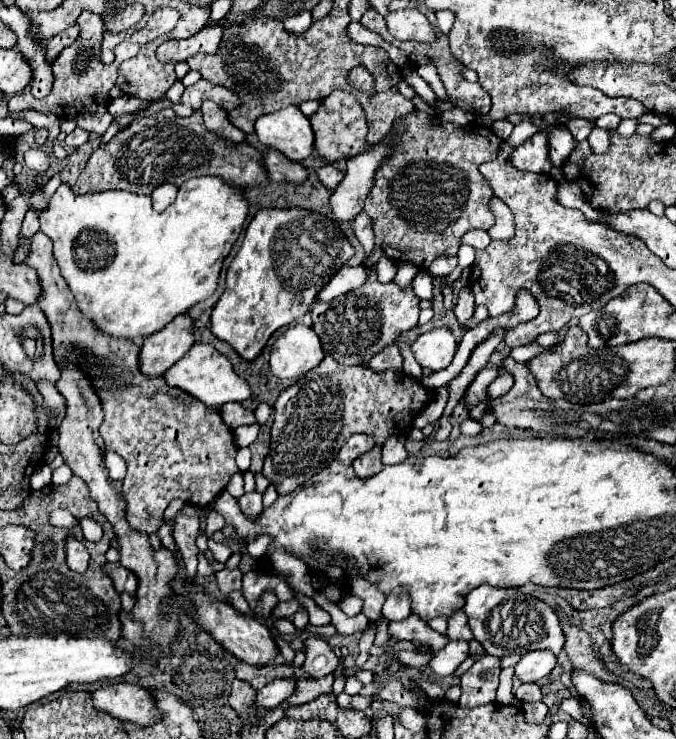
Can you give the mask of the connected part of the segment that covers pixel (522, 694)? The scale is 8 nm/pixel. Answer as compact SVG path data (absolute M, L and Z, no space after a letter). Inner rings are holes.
M521 684L515 690L515 698L519 702L539 702L541 700L541 686L539 684Z

